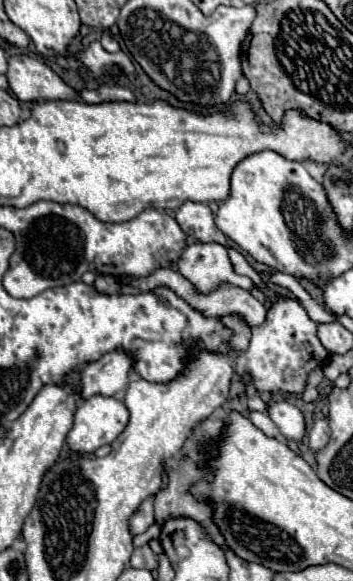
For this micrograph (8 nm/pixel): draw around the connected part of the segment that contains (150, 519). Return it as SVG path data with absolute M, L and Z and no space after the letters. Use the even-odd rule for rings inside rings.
M149 496L149 498L139 506L139 512L135 512L135 516L131 518L131 532L133 532L133 534L143 534L143 532L155 522L153 502L155 502L155 496Z

